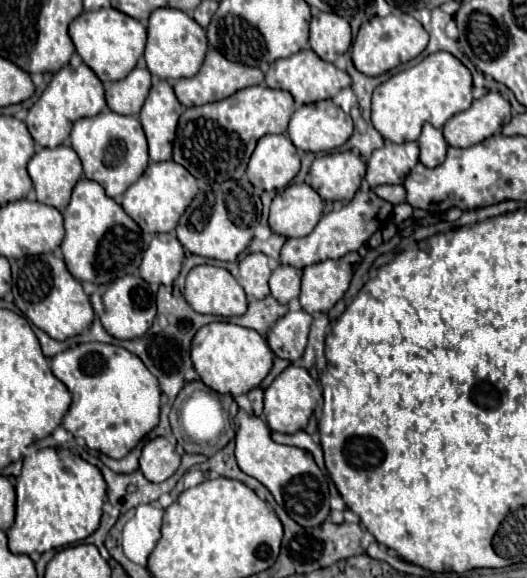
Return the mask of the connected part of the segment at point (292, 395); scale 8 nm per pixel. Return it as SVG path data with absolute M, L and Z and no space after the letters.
M288 366L284 372L276 376L276 380L266 388L264 392L264 420L274 432L284 432L284 434L294 434L298 430L304 430L314 406L316 406L316 396L320 394L318 384L312 380L308 370L300 366Z

